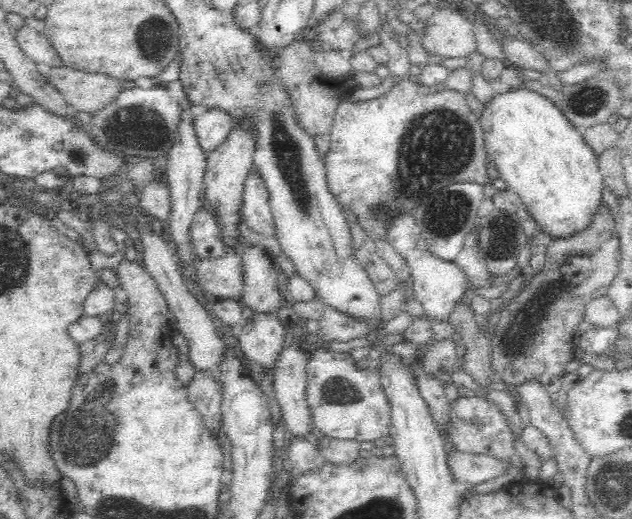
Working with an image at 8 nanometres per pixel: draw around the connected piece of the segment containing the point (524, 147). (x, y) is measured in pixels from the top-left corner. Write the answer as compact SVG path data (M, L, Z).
M523 85L508 89L501 87L501 92L495 93L483 104L479 120L487 156L507 188L519 196L537 225L552 238L583 230L589 224L594 208L600 204L604 182L597 155L586 143L580 129L572 125L564 110L558 108L555 102Z

